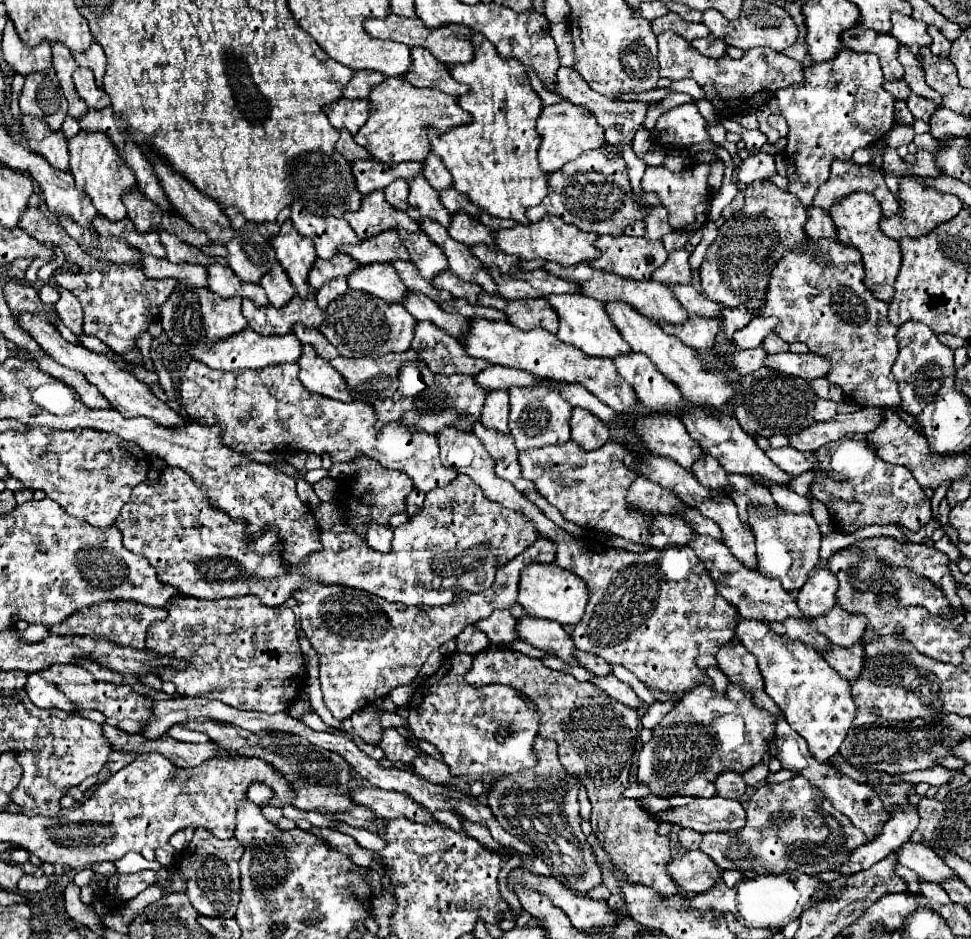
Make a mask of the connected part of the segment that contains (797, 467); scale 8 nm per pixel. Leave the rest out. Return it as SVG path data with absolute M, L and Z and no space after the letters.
M768 447L766 453L776 465L780 465L780 469L784 469L786 473L792 473L792 477L810 471L818 461L814 453L804 453L792 447L780 447L780 449Z

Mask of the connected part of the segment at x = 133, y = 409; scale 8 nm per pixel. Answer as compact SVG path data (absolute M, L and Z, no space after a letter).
M22 313L20 319L18 319L18 325L20 325L22 329L26 329L26 331L32 335L32 339L34 339L54 361L58 361L60 365L64 365L64 367L68 367L68 369L76 369L76 371L84 373L86 379L88 379L92 385L96 385L96 387L100 389L100 393L110 401L110 405L112 405L116 411L120 411L124 417L138 417L138 415L142 415L142 417L150 417L156 425L162 425L162 427L166 427L166 429L180 429L180 427L184 427L186 421L184 421L184 417L182 417L180 413L176 413L176 411L170 409L164 401L160 401L160 399L150 391L148 385L136 381L128 371L118 369L106 355L100 355L100 353L94 353L94 351L90 351L90 349L86 349L86 347L72 345L72 343L64 341L62 335L58 333L58 329L56 329L54 325L46 323L46 321L40 319L40 317L34 317L34 315L30 315L30 313Z

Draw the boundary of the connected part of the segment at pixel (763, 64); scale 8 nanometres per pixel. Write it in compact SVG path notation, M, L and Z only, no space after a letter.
M672 31L658 35L658 63L660 63L660 75L668 77L672 81L680 79L694 79L706 93L706 99L714 103L720 115L732 117L746 111L756 111L758 107L766 105L766 101L774 95L776 89L788 87L792 83L800 83L802 77L802 65L784 53L776 53L772 49L756 47L744 53L742 59L732 57L720 57L710 59L700 55L688 41L678 37Z

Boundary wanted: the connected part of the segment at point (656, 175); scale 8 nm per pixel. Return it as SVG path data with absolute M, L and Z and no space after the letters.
M698 163L698 165L690 165L688 169L680 171L680 173L672 173L666 167L658 165L658 167L646 167L646 173L642 177L642 187L644 191L654 191L658 195L658 199L662 201L662 205L668 209L670 213L670 225L676 231L698 231L704 227L704 223L708 221L708 179L710 173L710 165L708 163Z

